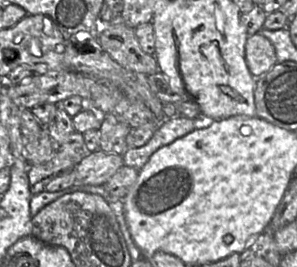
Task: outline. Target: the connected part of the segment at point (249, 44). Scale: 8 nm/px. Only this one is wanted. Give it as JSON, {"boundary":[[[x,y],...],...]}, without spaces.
{"boundary":[[[260,33],[248,36],[245,45],[245,59],[248,69],[255,78],[269,72],[277,64],[273,44]]]}

